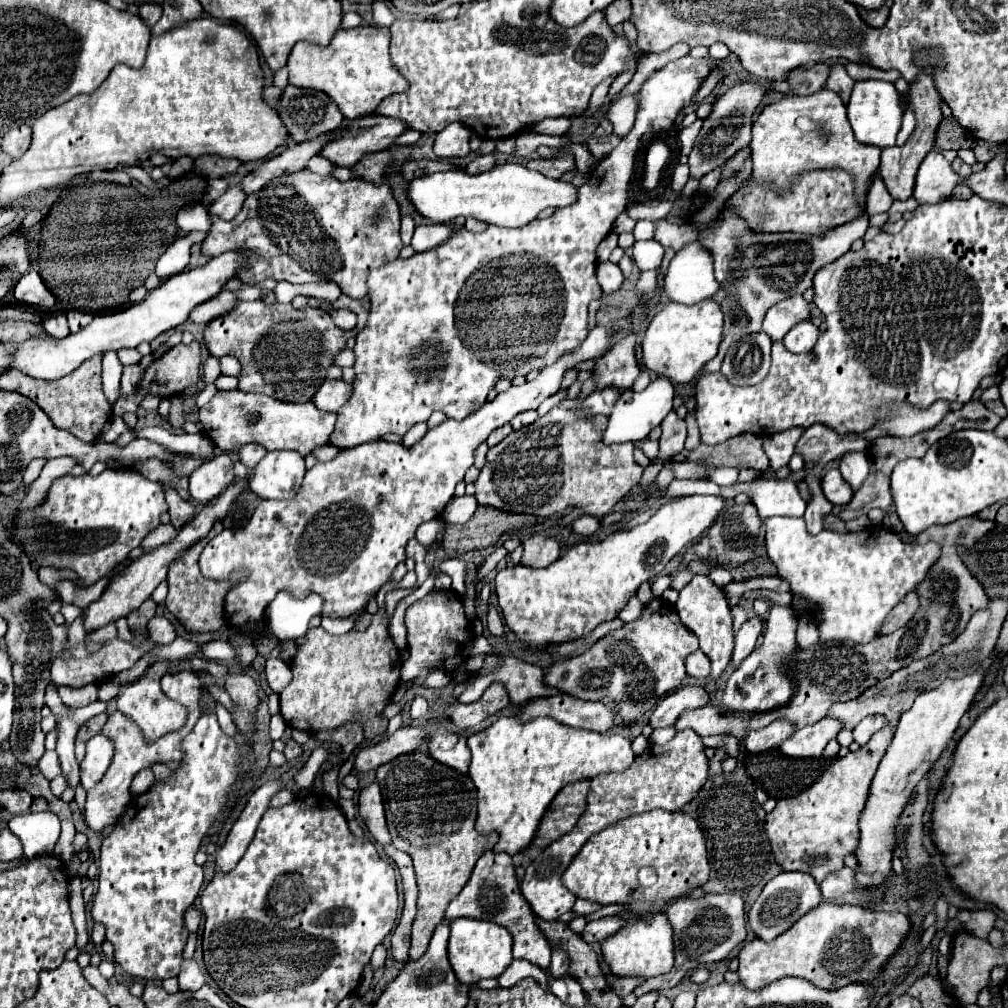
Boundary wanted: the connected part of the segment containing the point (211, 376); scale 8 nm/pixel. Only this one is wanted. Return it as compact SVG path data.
M209 355L209 357L205 359L205 367L203 367L203 381L209 385L209 383L213 383L219 375L221 375L221 371L219 371L219 359L213 357L213 355Z

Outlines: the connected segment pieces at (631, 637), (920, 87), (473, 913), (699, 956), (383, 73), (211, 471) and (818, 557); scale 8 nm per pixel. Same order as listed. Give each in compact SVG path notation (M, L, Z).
M655 597L637 621L611 631L579 657L553 663L545 673L545 683L577 699L607 703L615 709L615 725L629 727L643 719L661 697L681 685L687 675L685 659L697 649L695 633L681 623L675 607Z
M921 71L919 79L915 79L915 83L909 83L909 89L907 89L907 95L903 97L903 103L911 107L911 111L915 113L915 131L911 133L911 137L907 139L905 145L901 147L887 147L883 149L883 155L881 155L881 167L879 167L879 175L887 187L887 191L891 193L893 199L909 199L913 195L913 185L915 185L915 175L917 175L917 169L921 165L921 159L933 149L933 141L935 141L935 131L943 119L943 113L941 113L941 95L935 87L935 81L931 79L929 73Z
M487 851L477 861L471 879L467 881L463 891L447 907L445 919L457 919L457 917L473 917L473 919L493 921L493 923L507 927L513 935L513 941L515 941L513 957L525 959L525 961L529 961L529 963L533 963L541 969L549 969L551 947L549 947L545 935L541 935L539 927L535 925L533 911L519 891L519 883L517 883L517 877L515 877L515 867L513 867L511 855Z
M725 893L725 895L705 895L701 899L683 897L675 901L667 909L667 919L673 927L675 939L675 965L669 973L645 979L641 985L635 987L635 997L641 997L649 991L665 991L675 987L689 971L703 967L707 963L723 961L747 935L745 931L745 909L743 899L739 893Z
M373 25L341 29L327 47L299 41L287 61L289 83L327 93L347 119L371 115L381 99L403 93L409 87L407 79L391 65L389 41L389 29L377 29Z
M219 455L207 463L203 463L197 471L189 477L189 491L191 499L197 503L211 503L215 501L231 483L235 481L233 461L229 455Z
M769 517L765 521L767 529L767 553L775 563L777 573L791 583L791 593L801 595L813 603L815 621L821 633L821 641L855 641L869 643L877 637L879 625L885 621L889 611L921 583L929 571L929 567L939 559L939 545L911 545L899 541L897 533L885 527L869 527L859 533L839 535L833 531L821 531L819 535L809 535L805 529L805 521L799 517Z

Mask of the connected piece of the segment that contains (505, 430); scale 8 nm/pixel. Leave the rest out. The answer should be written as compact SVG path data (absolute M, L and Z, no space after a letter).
M507 423L507 425L503 425L503 427L499 427L499 429L495 429L491 435L489 435L489 439L487 439L487 445L489 447L495 447L499 441L503 441L509 433L511 433L513 429L511 429L511 425Z

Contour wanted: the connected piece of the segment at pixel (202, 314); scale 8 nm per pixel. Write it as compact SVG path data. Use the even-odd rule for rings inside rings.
M221 291L219 297L215 297L215 299L207 301L207 303L201 303L201 305L189 315L189 319L191 319L193 323L209 323L209 321L213 321L213 319L217 319L217 317L223 317L223 315L231 313L231 311L235 309L235 305L237 305L237 295L235 295L235 291Z

